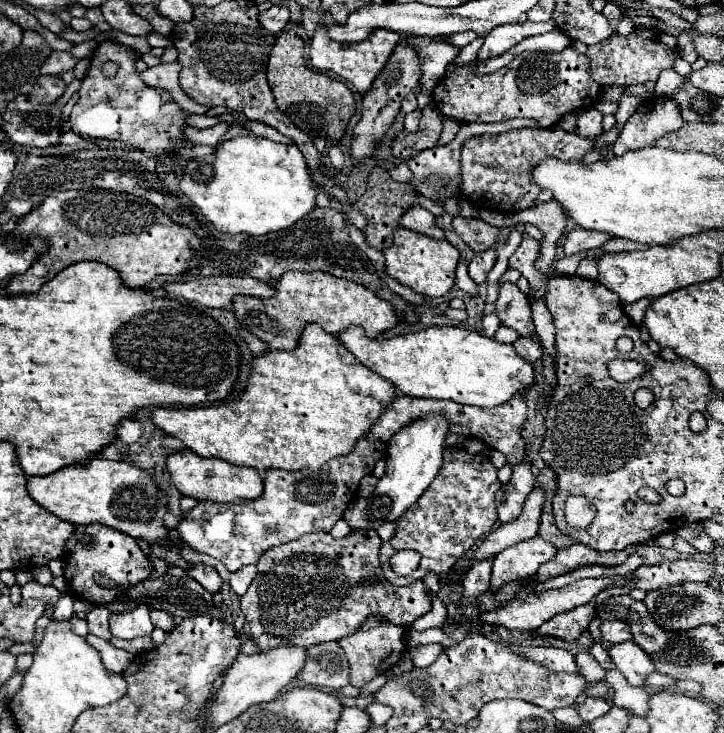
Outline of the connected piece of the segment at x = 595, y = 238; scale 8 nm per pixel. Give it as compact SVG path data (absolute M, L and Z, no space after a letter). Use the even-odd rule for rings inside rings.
M583 228L573 230L571 234L567 234L565 242L563 242L563 254L565 256L575 256L581 252L587 252L591 248L599 248L601 244L605 244L611 236L603 234L603 232L587 232Z

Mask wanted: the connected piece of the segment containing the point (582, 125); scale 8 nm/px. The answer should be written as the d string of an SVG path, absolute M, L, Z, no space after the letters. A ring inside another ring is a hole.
M597 108L583 110L579 114L579 118L577 118L575 132L583 134L583 136L597 136L597 134L601 134L601 118L603 118L603 114Z

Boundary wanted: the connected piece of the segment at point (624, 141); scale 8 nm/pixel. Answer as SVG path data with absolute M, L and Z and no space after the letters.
M651 96L653 100L645 100L635 114L627 120L619 138L615 140L615 156L621 156L629 150L639 150L645 146L653 146L653 142L671 132L679 130L685 120L681 116L681 108L671 98Z

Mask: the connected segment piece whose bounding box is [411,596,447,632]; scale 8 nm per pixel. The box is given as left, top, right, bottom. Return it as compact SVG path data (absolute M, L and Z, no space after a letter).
M435 596L431 612L427 612L427 614L423 614L419 620L415 620L415 622L411 624L411 630L415 630L415 632L425 632L425 630L435 628L435 626L441 628L445 622L447 622L447 610L445 610L445 604Z

